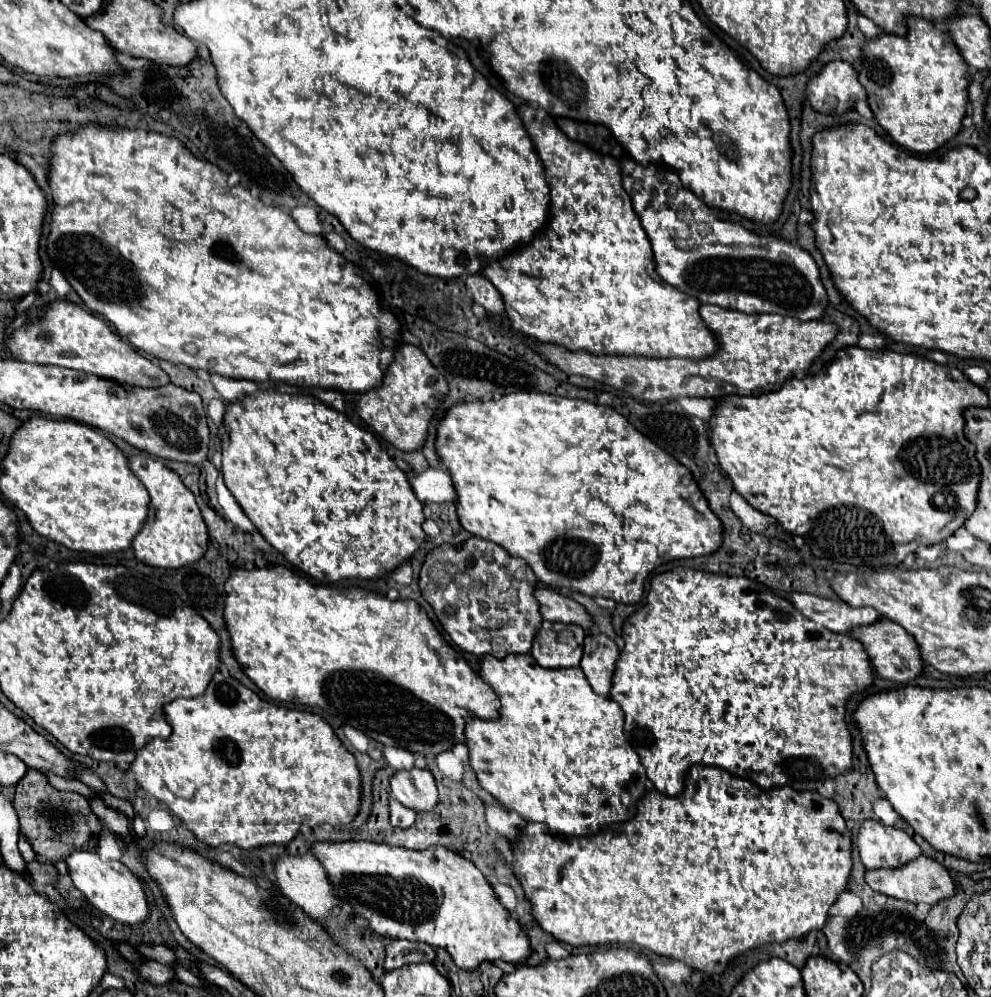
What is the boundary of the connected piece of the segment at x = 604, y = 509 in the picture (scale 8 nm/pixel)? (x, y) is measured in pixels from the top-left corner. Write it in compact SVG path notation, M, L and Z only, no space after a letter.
M515 392L489 402L459 402L447 408L445 416L437 424L435 450L455 486L457 516L461 526L473 536L479 536L503 546L511 556L527 560L535 578L551 588L565 586L587 596L603 596L615 602L635 604L641 600L643 582L651 570L671 560L711 554L721 546L721 532L723 532L721 522L709 510L707 500L701 494L699 486L695 484L691 472L683 464L679 464L673 456L669 456L665 450L657 448L657 444L653 444L647 436L637 432L627 422L625 416L621 416L617 410L609 406L599 406L589 400L573 400L573 398L563 398L563 396L545 394L545 392Z

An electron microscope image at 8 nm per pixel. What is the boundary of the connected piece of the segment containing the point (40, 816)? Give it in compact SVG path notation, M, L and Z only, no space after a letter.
M27 770L27 774L17 782L13 806L19 816L21 834L33 846L39 862L55 864L57 860L65 860L71 852L83 848L103 828L101 820L91 812L87 798L75 792L55 790L37 770Z

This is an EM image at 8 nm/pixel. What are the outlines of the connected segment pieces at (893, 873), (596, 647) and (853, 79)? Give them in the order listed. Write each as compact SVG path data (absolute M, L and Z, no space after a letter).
M919 856L915 858L913 862L909 864L903 864L901 868L889 868L889 870L867 870L865 872L865 882L875 890L875 892L881 892L885 896L893 896L897 900L907 900L907 902L923 902L923 904L937 904L939 900L943 898L949 898L953 896L953 890L955 890L955 882L953 878L949 876L947 868L941 866L937 860L933 858L927 858L927 856Z
M597 630L585 636L585 648L579 666L585 672L593 690L601 696L609 696L611 676L615 672L617 658L619 658L619 648L609 636Z
M841 60L827 62L807 82L807 100L819 112L847 112L857 98L865 98L865 90L857 80L857 72Z

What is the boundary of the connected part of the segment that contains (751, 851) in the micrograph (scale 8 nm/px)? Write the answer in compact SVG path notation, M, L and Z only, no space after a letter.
M695 764L685 776L685 788L681 796L665 796L657 790L645 792L637 804L637 814L631 820L613 824L589 836L555 836L539 822L527 822L517 840L511 840L513 854L513 872L519 876L519 882L525 890L525 896L531 904L533 918L539 926L551 934L555 940L571 946L599 946L599 944L637 944L641 948L653 950L665 958L679 960L693 970L707 974L721 974L729 960L755 948L771 942L785 942L791 938L805 936L811 930L823 928L827 920L829 906L837 900L839 892L847 890L847 878L851 874L851 832L845 826L843 816L833 800L823 798L817 792L797 792L793 788L781 786L771 790L761 790L749 780L741 780L725 772L723 768Z

